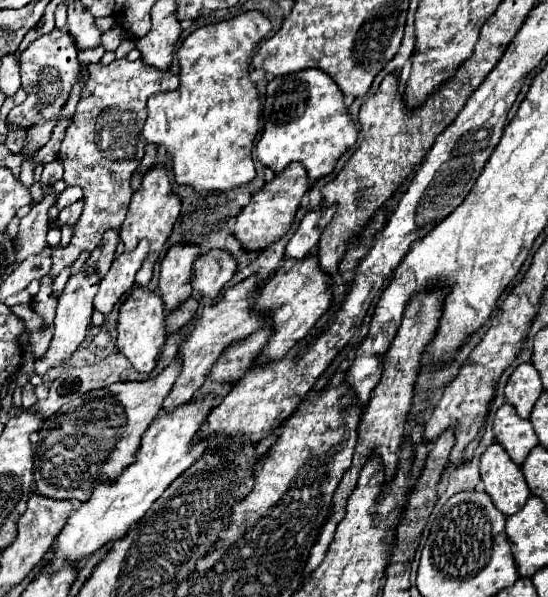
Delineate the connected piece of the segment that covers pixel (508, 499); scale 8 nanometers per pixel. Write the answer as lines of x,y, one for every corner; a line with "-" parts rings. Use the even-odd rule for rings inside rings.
501,443
489,445
481,455
481,479
485,483
485,491
503,515
519,511
531,495
521,467
515,465

